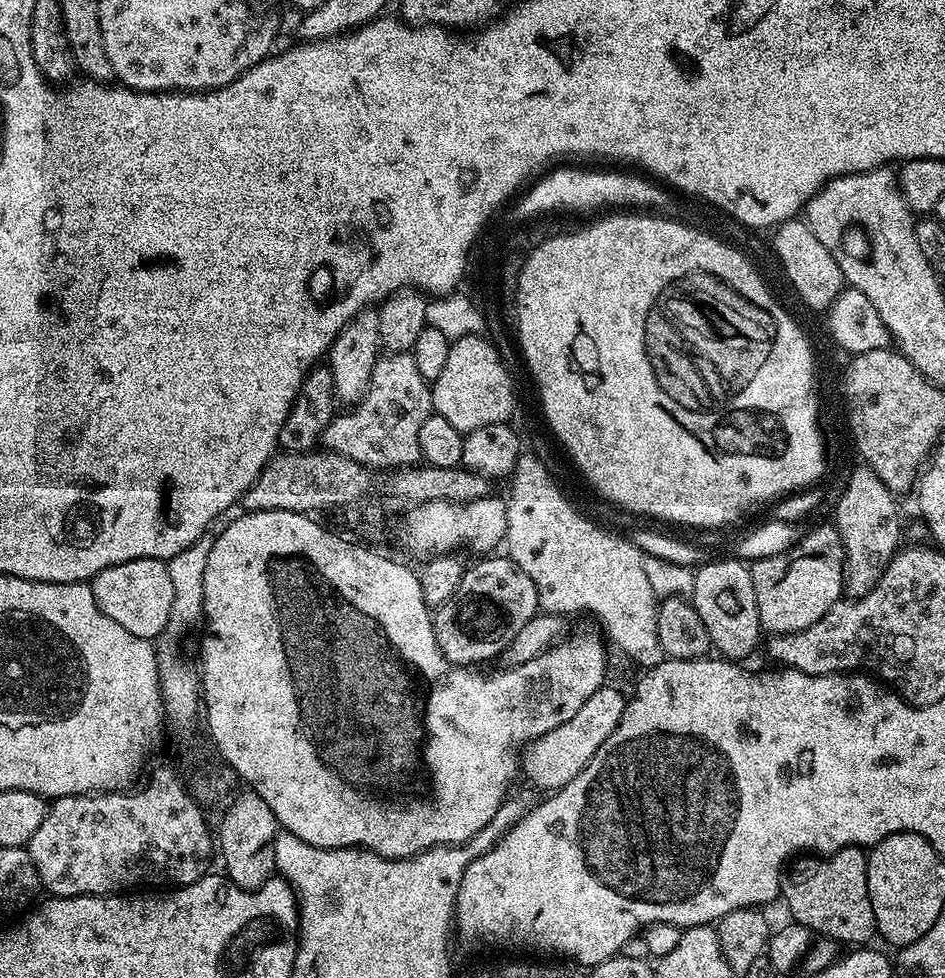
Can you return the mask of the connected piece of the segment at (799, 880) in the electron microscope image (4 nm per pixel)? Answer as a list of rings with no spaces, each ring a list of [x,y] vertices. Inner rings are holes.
[[[859,847],[842,848],[839,852],[825,855],[817,864],[812,864],[801,872],[792,872],[789,876],[787,873],[782,880],[782,900],[788,903],[788,908],[792,911],[791,919],[795,923],[806,926],[817,936],[826,936],[841,945],[864,946],[869,943],[871,936],[877,935],[876,919],[870,906],[868,889],[868,857]]]

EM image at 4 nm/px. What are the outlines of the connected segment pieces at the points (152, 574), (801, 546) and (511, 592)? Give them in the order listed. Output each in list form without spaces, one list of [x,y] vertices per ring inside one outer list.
[[[143,556],[115,564],[92,577],[90,583],[94,602],[98,602],[102,614],[114,618],[122,630],[151,641],[162,634],[166,618],[170,618],[170,606],[174,606],[174,585],[170,583],[170,570],[163,559]]]
[[[831,523],[804,534],[799,543],[782,554],[751,561],[750,567],[760,626],[768,634],[785,636],[806,630],[806,626],[814,626],[822,614],[829,612],[838,603],[844,591],[844,548],[840,544],[840,533]]]
[[[500,554],[477,560],[473,568],[465,567],[458,590],[434,612],[436,641],[453,666],[480,666],[476,664],[483,660],[495,661],[510,638],[538,615],[540,603],[534,584],[514,561]]]

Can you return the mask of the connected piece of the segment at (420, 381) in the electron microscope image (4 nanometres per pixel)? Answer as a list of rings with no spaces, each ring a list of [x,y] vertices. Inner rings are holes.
[[[388,354],[377,360],[374,366],[372,381],[368,393],[363,400],[348,413],[337,415],[335,420],[324,431],[322,441],[325,449],[341,452],[344,456],[354,458],[359,464],[369,466],[399,466],[402,464],[415,464],[421,459],[418,446],[418,430],[422,430],[422,422],[433,415],[432,390],[429,381],[418,374],[418,366],[410,354]]]

